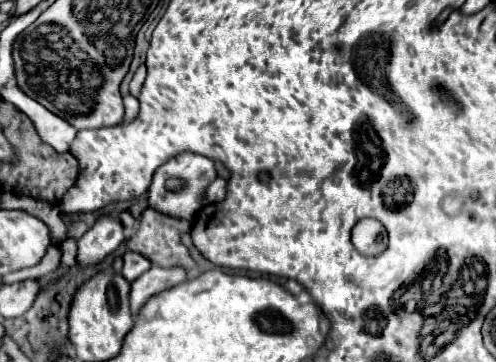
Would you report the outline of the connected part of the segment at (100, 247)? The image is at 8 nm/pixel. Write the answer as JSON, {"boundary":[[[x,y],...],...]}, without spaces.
{"boundary":[[[101,214],[99,220],[79,238],[79,264],[97,264],[123,242],[123,224],[115,214]]]}

